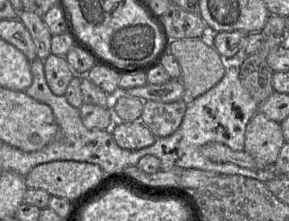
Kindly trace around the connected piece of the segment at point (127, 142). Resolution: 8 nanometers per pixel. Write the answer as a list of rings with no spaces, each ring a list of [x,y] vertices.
[[[115,121],[110,128],[110,132],[118,146],[130,151],[137,151],[151,146],[157,139],[141,121]]]

